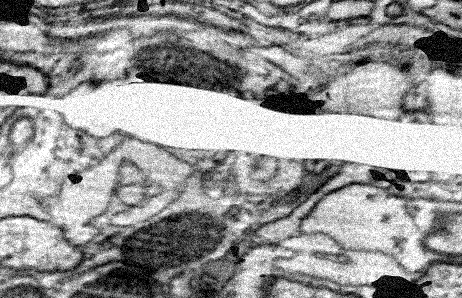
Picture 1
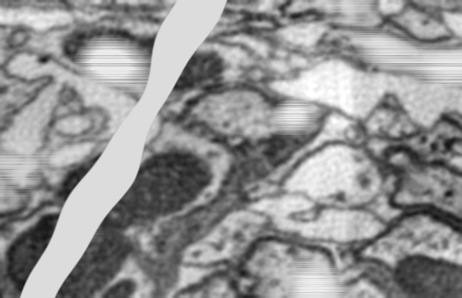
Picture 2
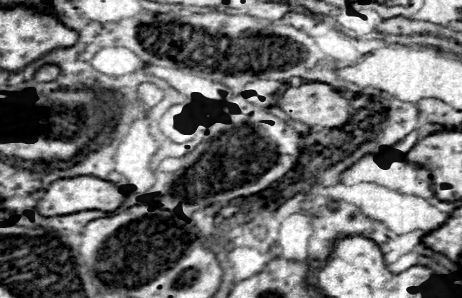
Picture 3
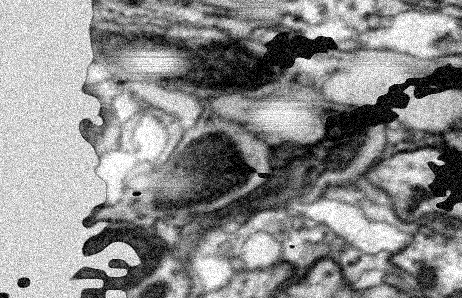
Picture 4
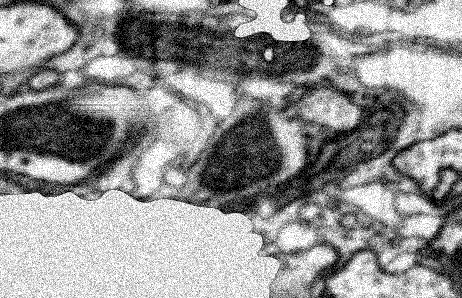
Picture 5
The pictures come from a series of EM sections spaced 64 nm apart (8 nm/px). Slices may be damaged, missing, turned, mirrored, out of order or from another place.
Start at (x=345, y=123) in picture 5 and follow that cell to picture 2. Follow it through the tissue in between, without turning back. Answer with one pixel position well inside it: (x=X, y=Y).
(x=246, y=114)

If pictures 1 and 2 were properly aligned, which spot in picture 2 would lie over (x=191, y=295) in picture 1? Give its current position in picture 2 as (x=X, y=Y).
(x=155, y=254)

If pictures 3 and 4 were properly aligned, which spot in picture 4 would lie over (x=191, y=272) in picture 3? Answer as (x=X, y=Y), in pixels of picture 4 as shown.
(x=152, y=288)

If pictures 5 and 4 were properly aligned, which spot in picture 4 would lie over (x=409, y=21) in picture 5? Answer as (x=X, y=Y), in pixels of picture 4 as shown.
(x=385, y=36)

